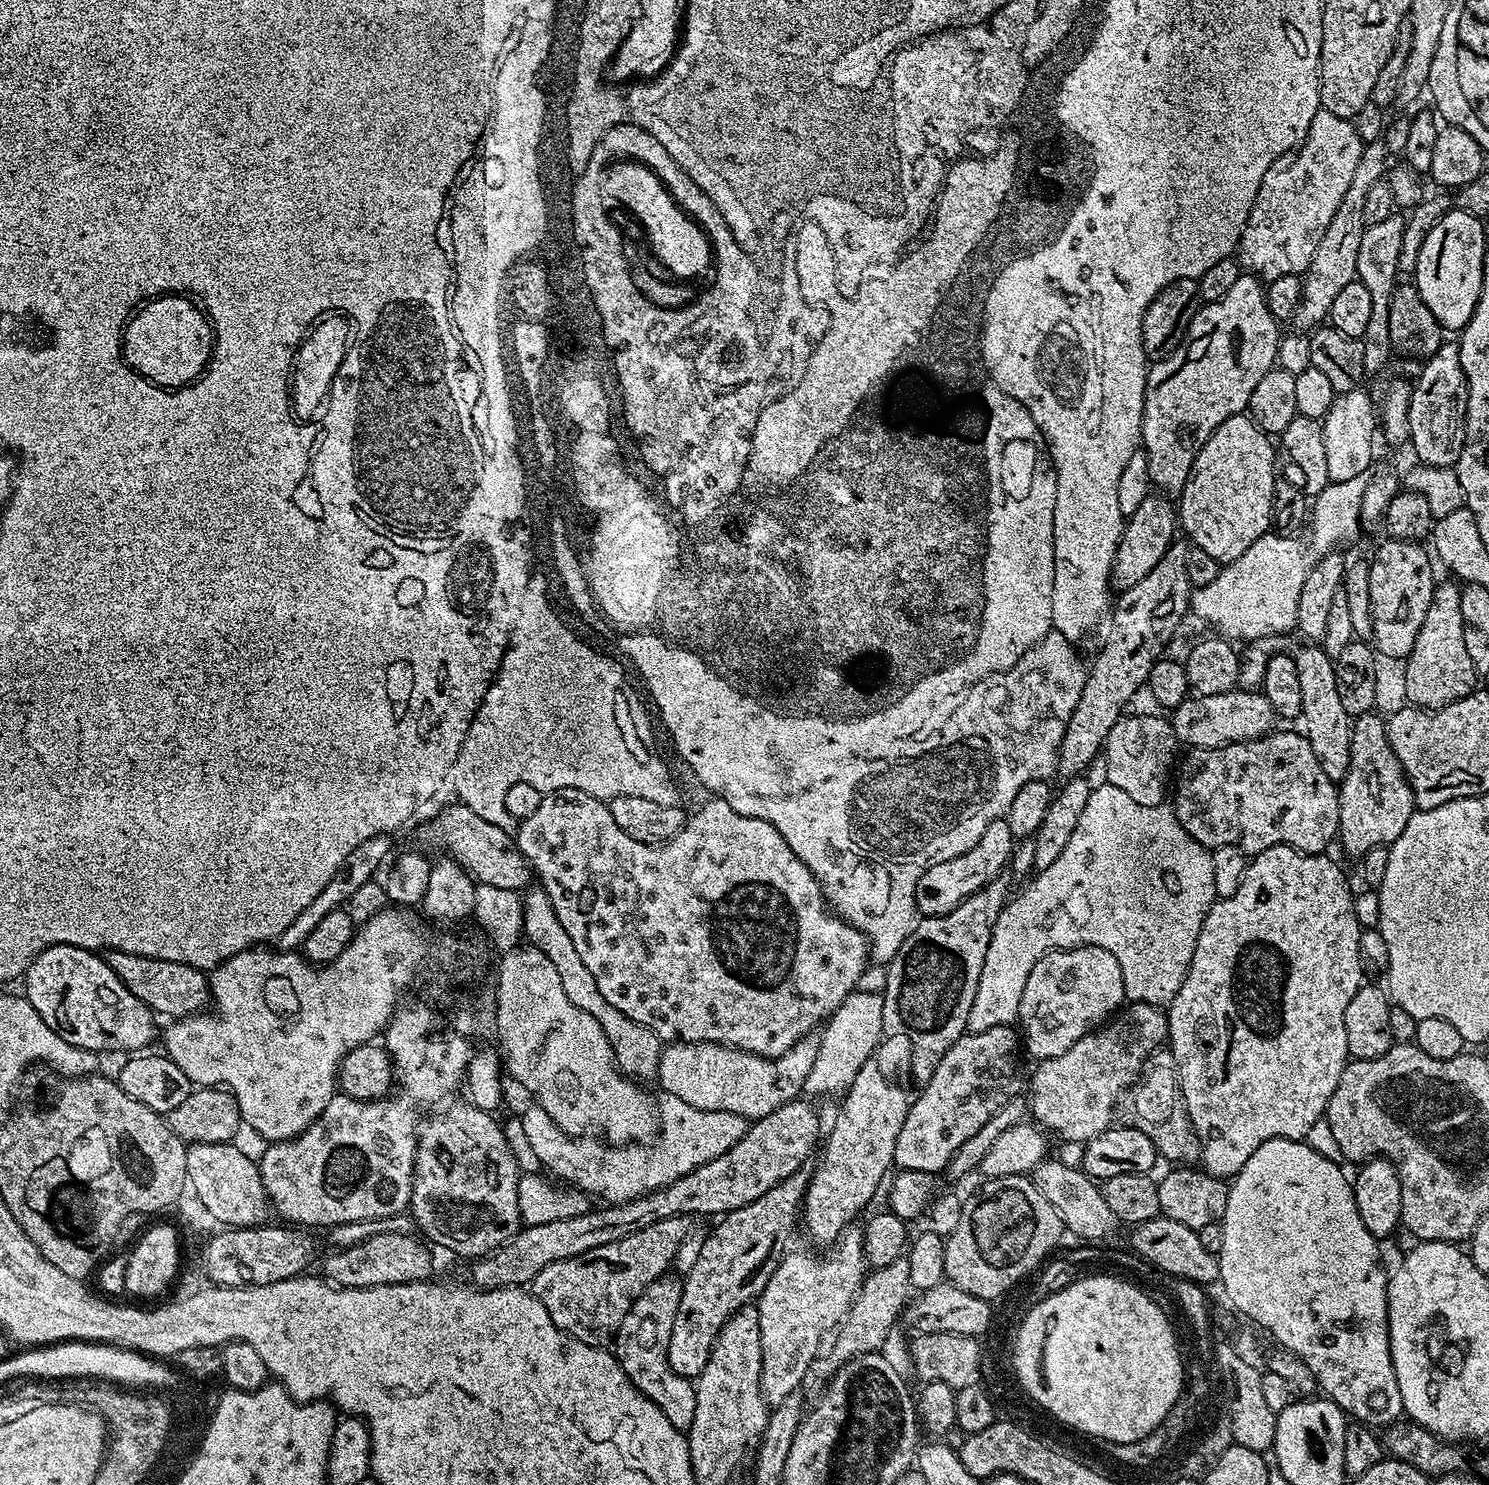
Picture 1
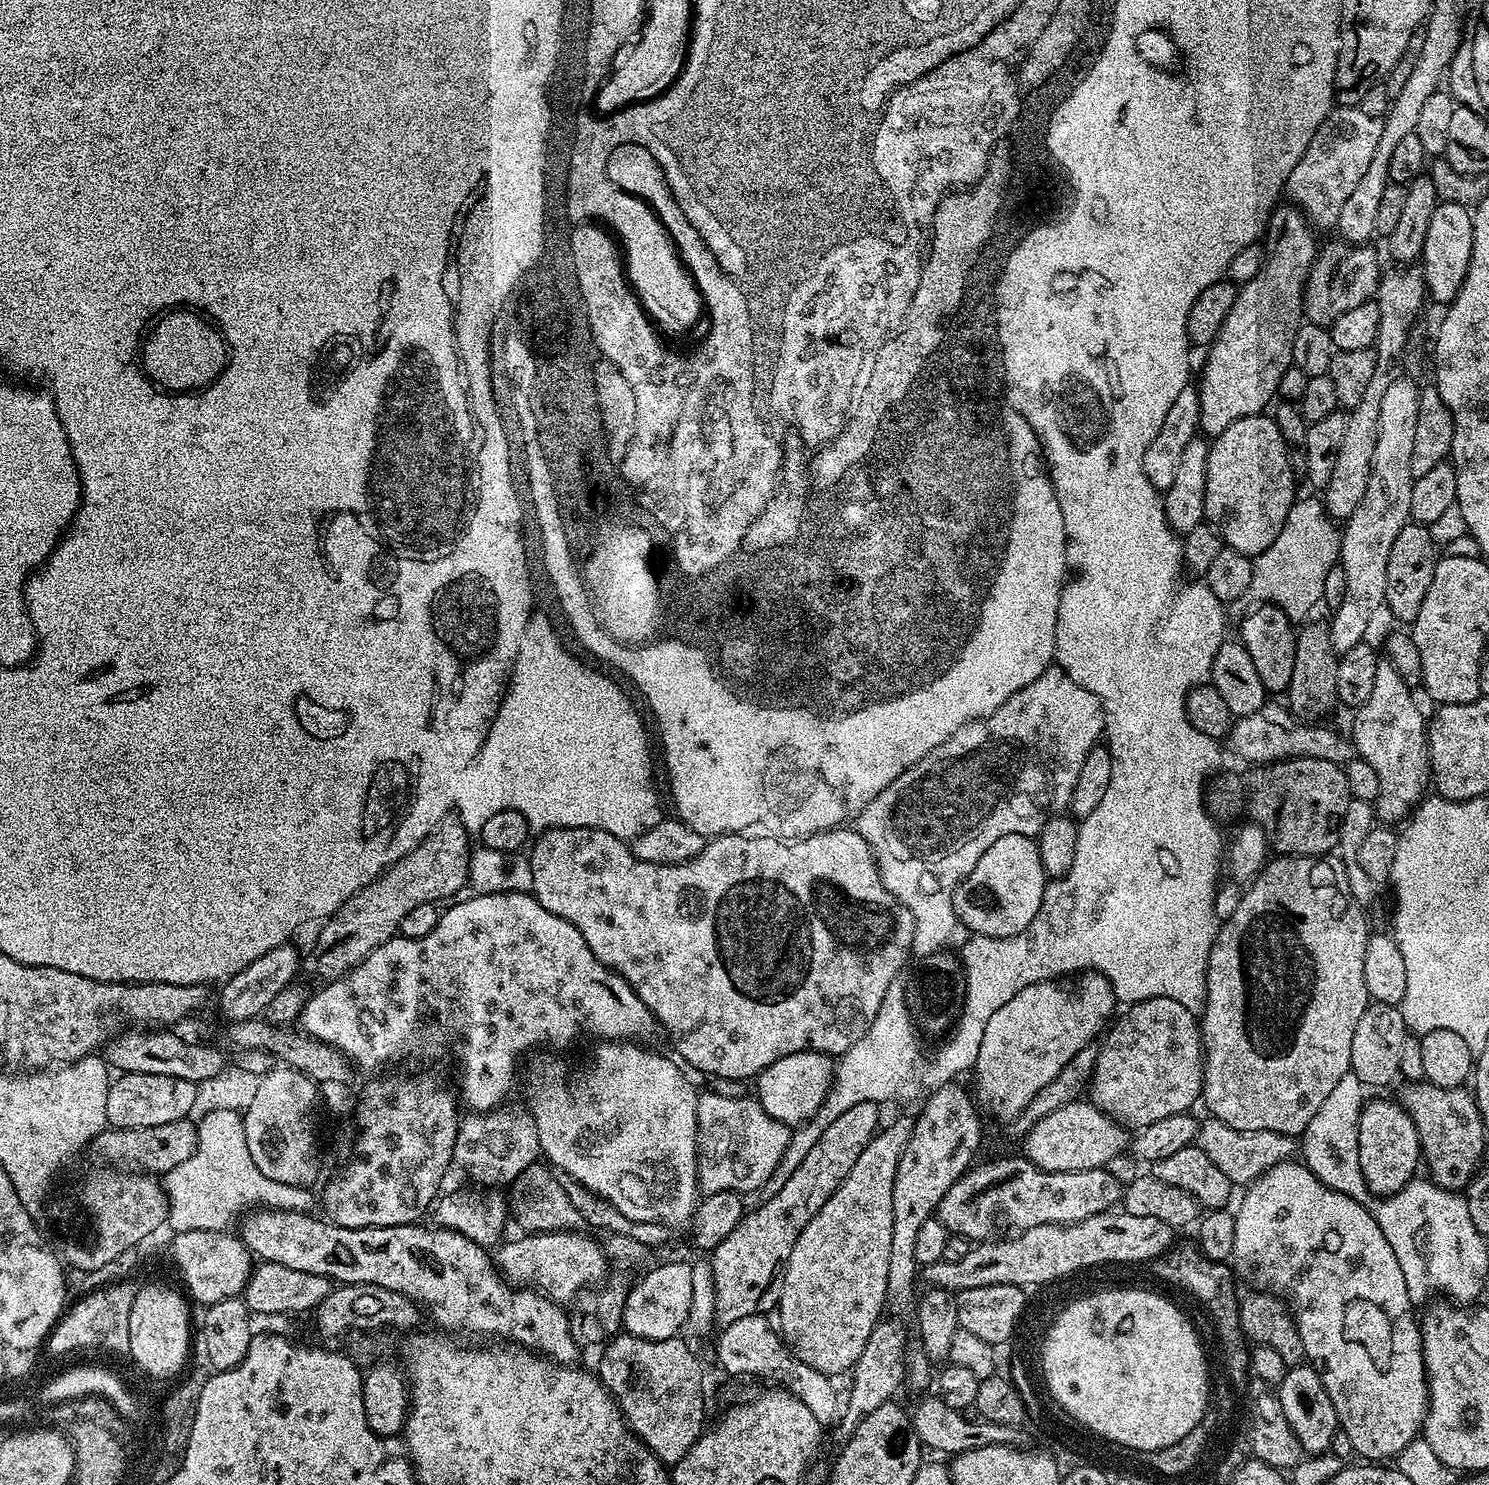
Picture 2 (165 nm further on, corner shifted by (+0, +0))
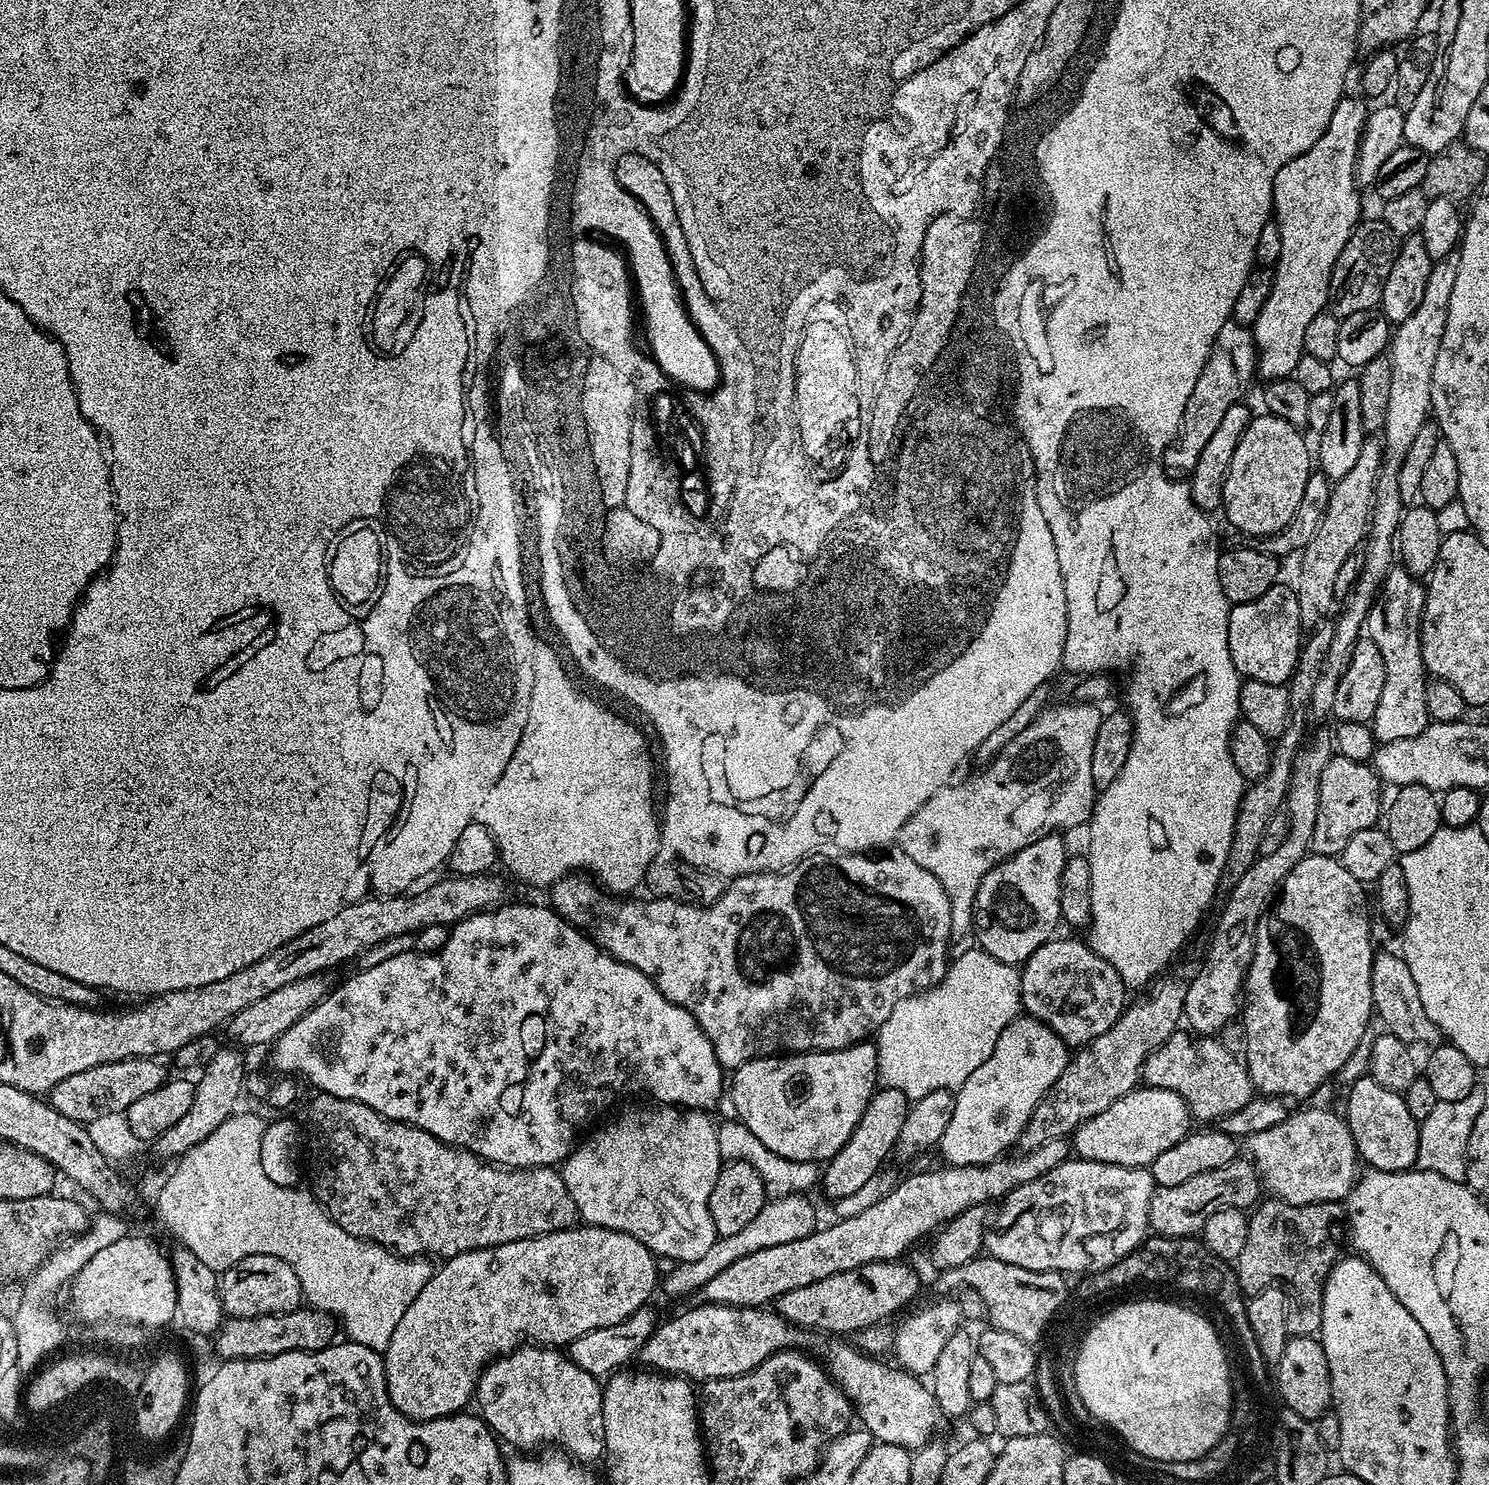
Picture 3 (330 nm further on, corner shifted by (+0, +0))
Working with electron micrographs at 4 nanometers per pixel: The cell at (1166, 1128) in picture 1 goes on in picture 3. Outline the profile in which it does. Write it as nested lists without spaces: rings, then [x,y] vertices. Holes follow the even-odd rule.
[[[1304,1108],[1301,1112],[1293,1111],[1278,1126],[1258,1130],[1247,1137],[1247,1155],[1256,1165],[1260,1183],[1265,1193],[1287,1204],[1321,1204],[1327,1200],[1343,1201],[1350,1194],[1362,1171],[1360,1155],[1356,1153],[1354,1138],[1348,1129],[1348,1122],[1339,1111],[1331,1112],[1328,1108]]]

